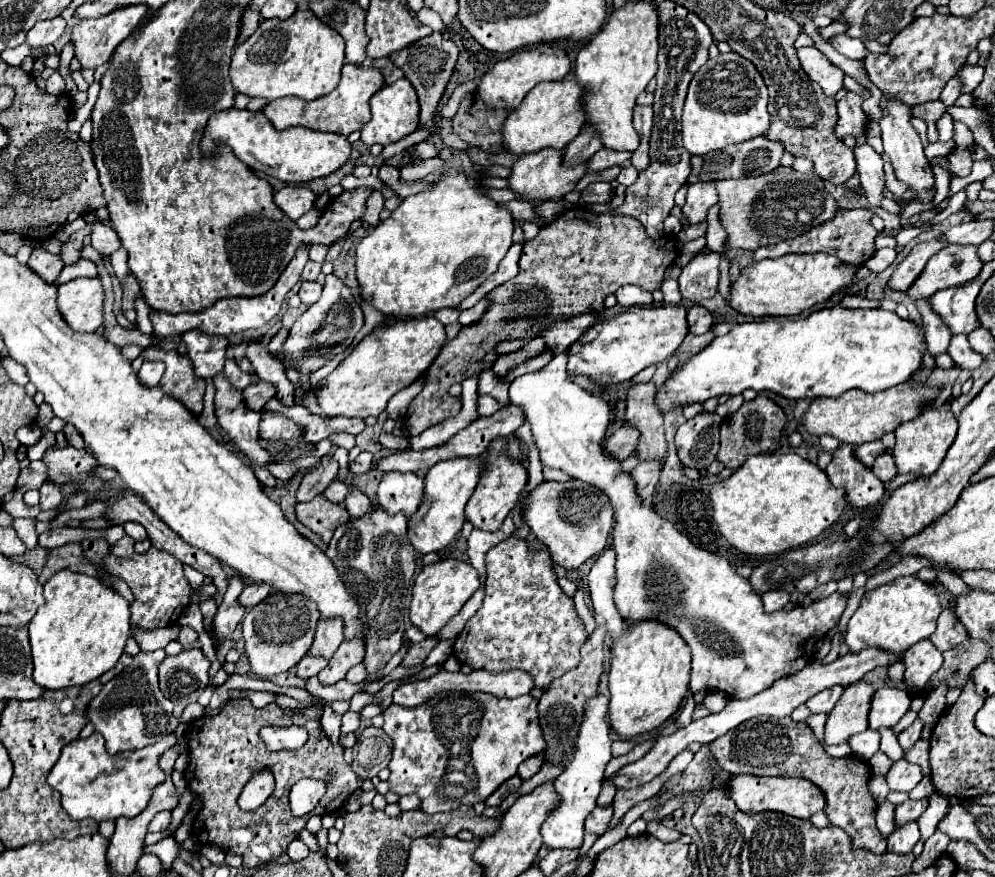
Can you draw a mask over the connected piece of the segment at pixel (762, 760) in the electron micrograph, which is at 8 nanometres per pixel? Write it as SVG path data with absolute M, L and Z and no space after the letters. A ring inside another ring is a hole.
M760 716L752 718L738 728L730 730L724 738L710 744L710 750L718 764L730 774L752 774L752 776L800 776L816 782L826 796L826 816L832 826L842 828L852 838L852 848L864 848L874 854L886 852L886 840L876 828L876 802L868 792L870 768L868 764L850 754L846 758L832 758L826 754L814 732L806 722L796 722L790 716L774 718Z

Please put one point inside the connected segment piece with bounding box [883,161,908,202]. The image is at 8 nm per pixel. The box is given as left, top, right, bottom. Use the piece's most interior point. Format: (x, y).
(893, 185)

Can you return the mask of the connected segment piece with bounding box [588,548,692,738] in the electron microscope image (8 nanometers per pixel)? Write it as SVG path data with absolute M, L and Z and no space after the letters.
M608 548L600 554L588 574L588 588L594 612L606 624L612 638L610 644L610 706L608 716L612 728L624 736L632 738L658 728L668 720L684 700L690 682L690 656L684 638L668 624L658 620L640 620L630 624L624 620L614 604L614 550Z

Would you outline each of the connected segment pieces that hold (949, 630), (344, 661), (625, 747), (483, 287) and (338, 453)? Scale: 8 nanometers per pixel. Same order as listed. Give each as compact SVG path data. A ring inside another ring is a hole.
M954 606L950 608L944 608L940 618L938 618L938 628L936 632L930 636L932 644L938 648L938 650L948 650L948 648L954 648L956 644L960 644L962 640L968 638L968 632L964 628L964 624L960 624L960 620L956 618L956 610Z
M360 640L342 642L340 648L336 650L336 654L330 658L328 666L318 672L320 684L324 684L324 686L336 684L338 680L342 680L346 676L346 672L352 666L360 664L362 660L364 660L364 644L360 644Z
M616 740L611 747L612 757L628 754L632 748L634 748L634 740Z
M514 242L514 244L510 246L510 250L506 252L506 256L504 256L502 262L498 264L498 270L496 270L492 276L488 276L466 300L462 300L460 310L474 306L474 304L480 302L490 290L494 290L500 282L506 282L506 280L510 280L510 278L514 278L514 276L518 274L518 258L520 258L520 252L522 252L522 244L524 244L524 242Z
M334 446L332 458L338 460L338 464L340 464L340 472L338 472L340 478L346 478L346 474L348 474L348 450L344 450L340 446Z

